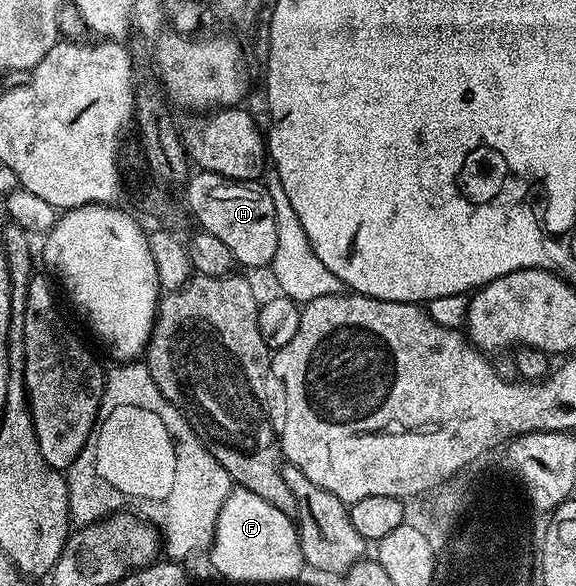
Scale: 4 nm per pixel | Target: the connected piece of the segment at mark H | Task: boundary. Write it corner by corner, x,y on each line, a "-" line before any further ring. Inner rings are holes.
196,171
189,176
186,186
188,205
196,216
201,230
210,235
218,235
226,247
230,247
230,255
237,266
245,265
248,269
260,269
271,266
274,253
278,251
278,223
274,215
274,199
270,199
267,188
256,183
230,181
226,177
219,177
216,173

